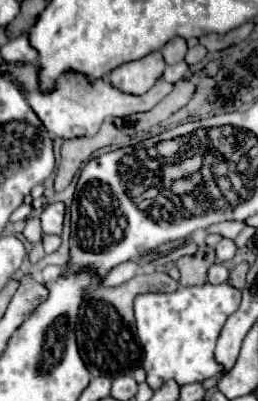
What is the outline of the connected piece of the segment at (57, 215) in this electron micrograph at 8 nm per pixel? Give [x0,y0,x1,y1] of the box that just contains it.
[41,203,65,235]

